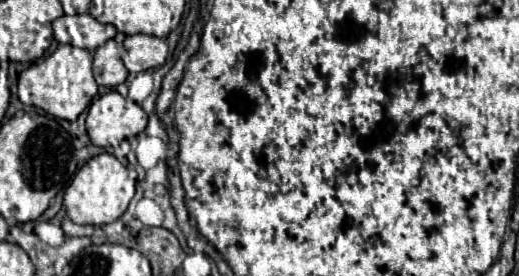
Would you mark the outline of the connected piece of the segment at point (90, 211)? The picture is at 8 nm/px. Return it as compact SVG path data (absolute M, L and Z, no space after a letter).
M103 152L93 156L73 178L69 188L65 190L65 210L67 216L77 224L103 226L115 222L127 210L131 198L135 196L135 182L129 180L127 168L117 160L114 154Z

